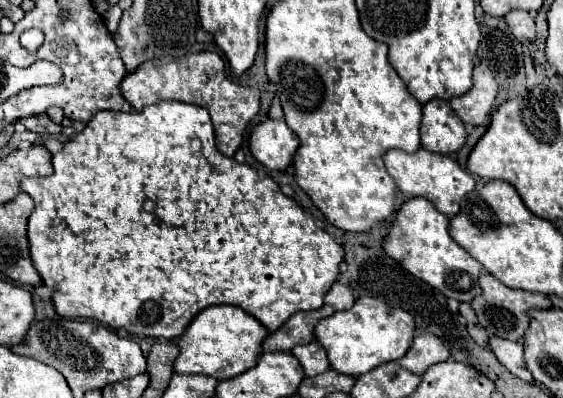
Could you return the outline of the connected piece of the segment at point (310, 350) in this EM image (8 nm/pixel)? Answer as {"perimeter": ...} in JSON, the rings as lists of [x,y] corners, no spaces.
{"perimeter":[[[312,341],[308,345],[296,345],[290,353],[300,361],[306,377],[312,377],[316,373],[322,373],[322,371],[330,369],[326,351],[316,341]]]}

